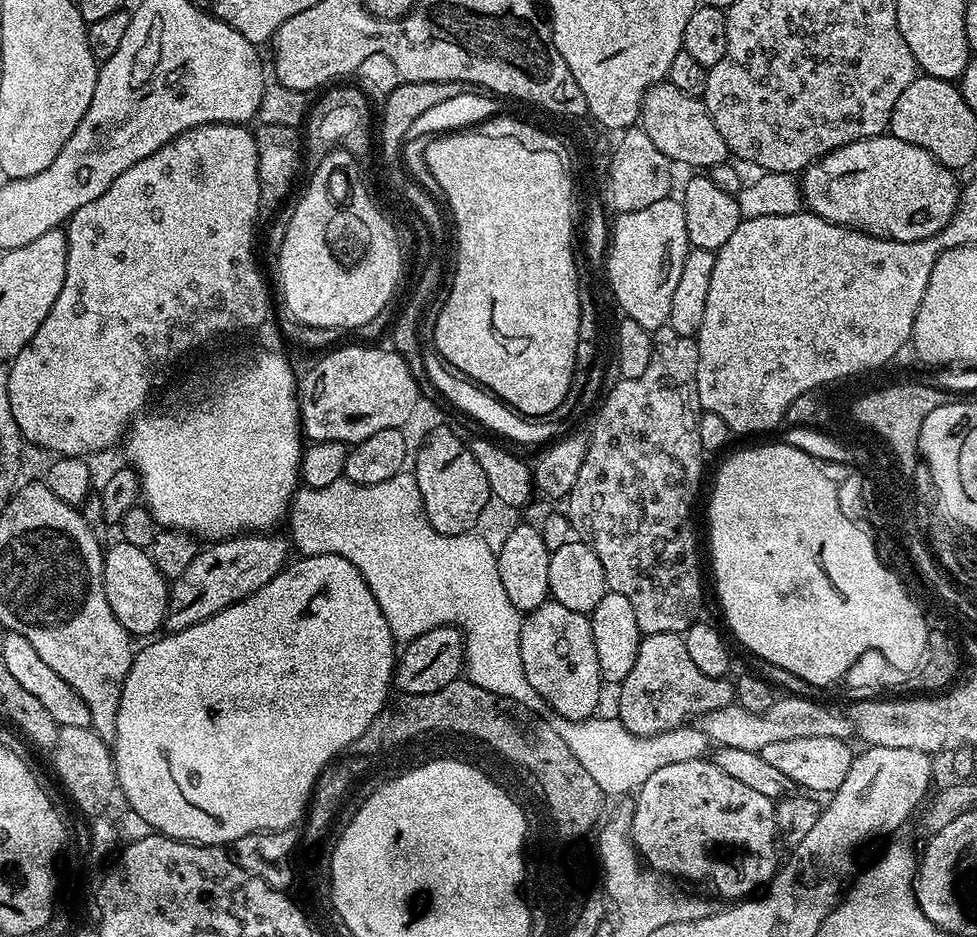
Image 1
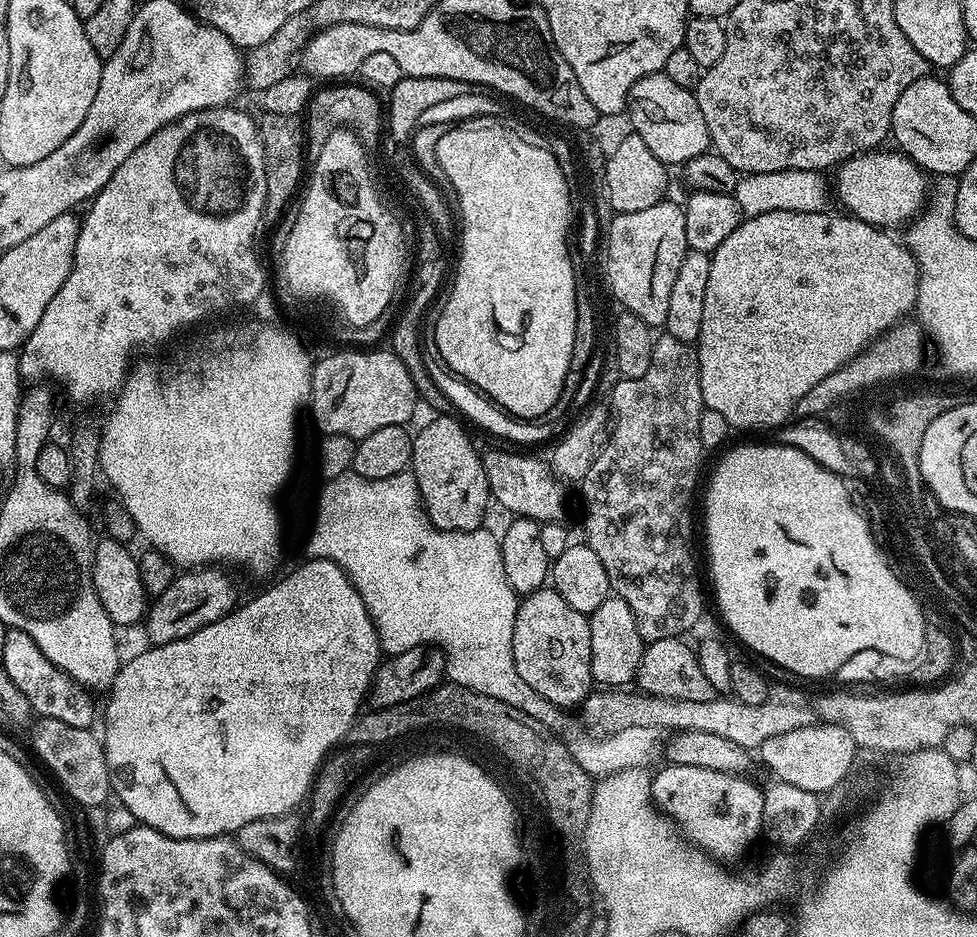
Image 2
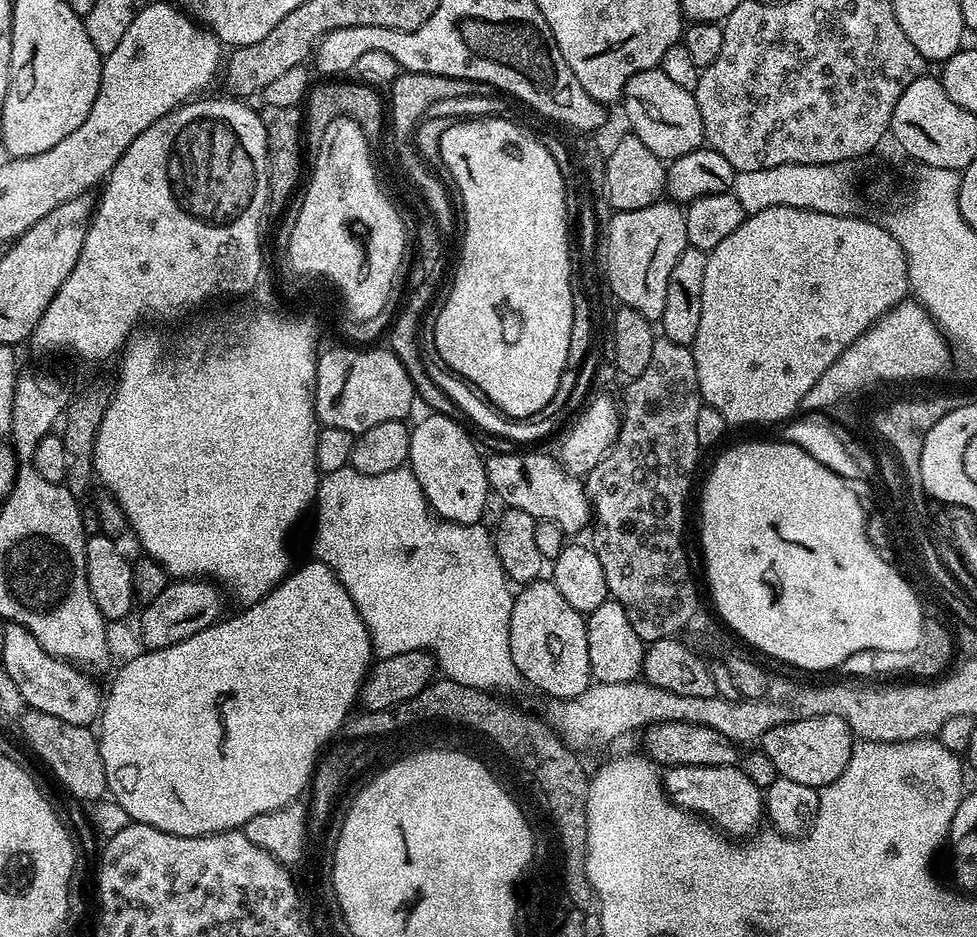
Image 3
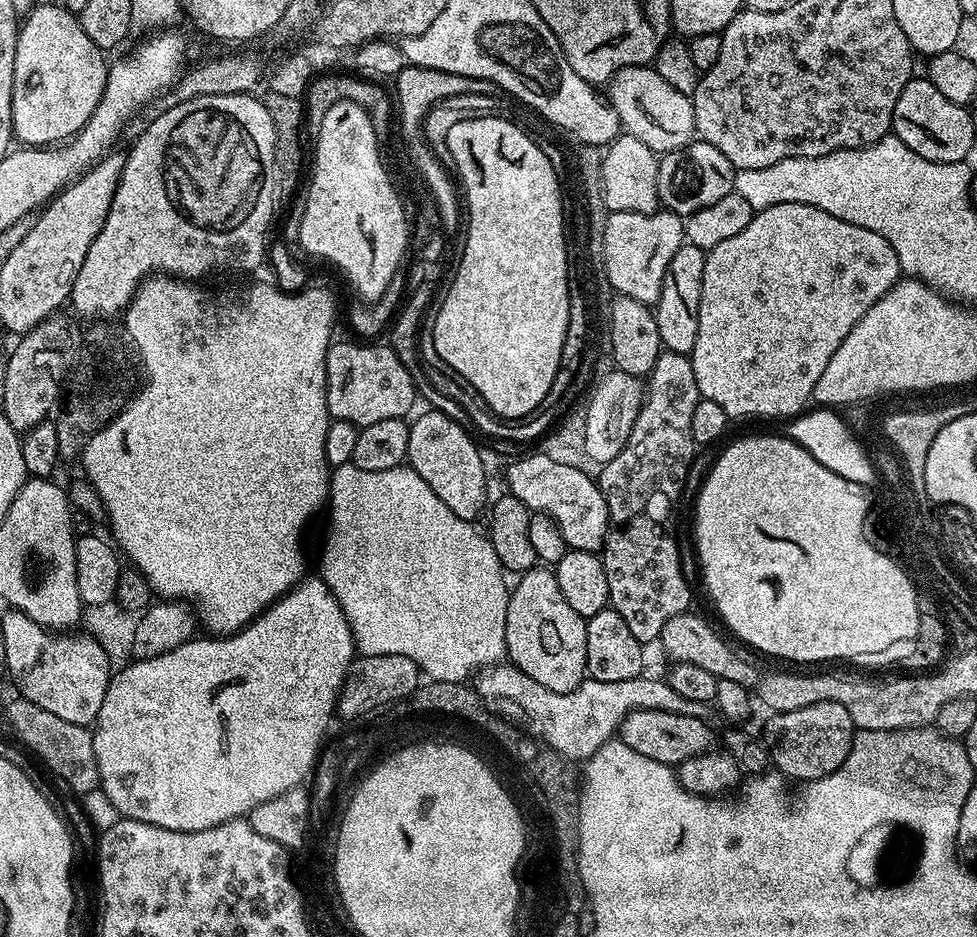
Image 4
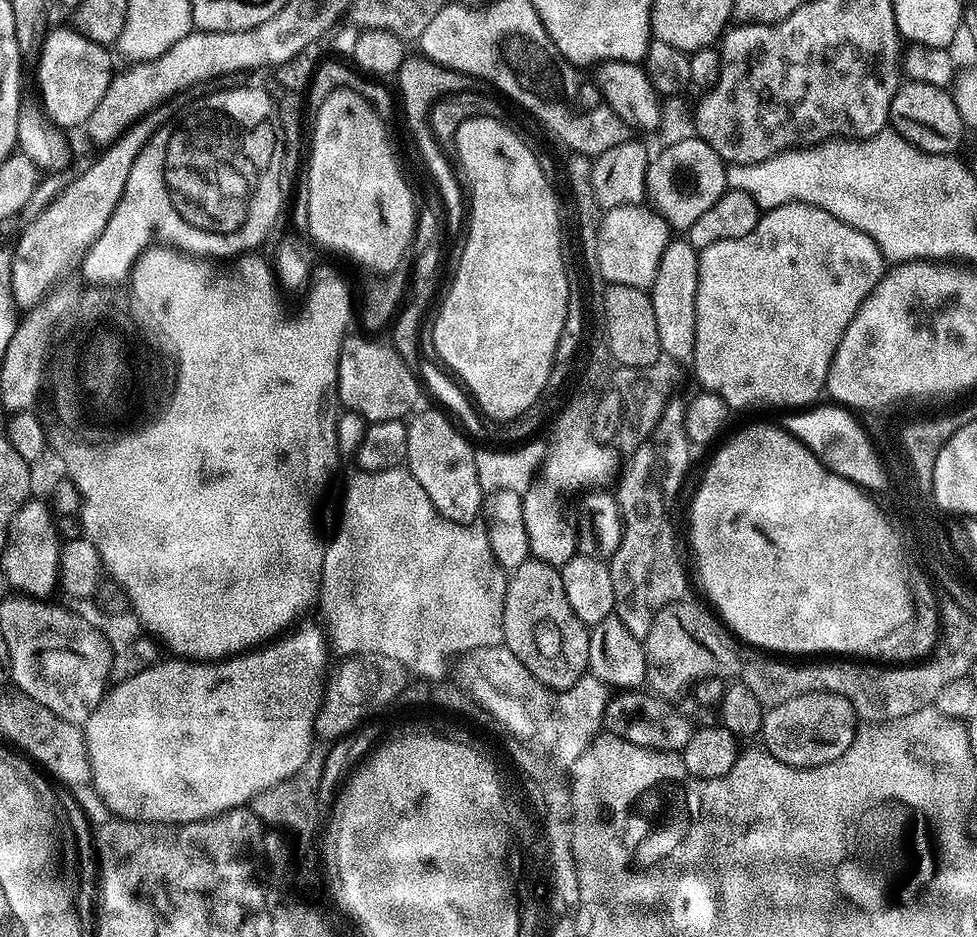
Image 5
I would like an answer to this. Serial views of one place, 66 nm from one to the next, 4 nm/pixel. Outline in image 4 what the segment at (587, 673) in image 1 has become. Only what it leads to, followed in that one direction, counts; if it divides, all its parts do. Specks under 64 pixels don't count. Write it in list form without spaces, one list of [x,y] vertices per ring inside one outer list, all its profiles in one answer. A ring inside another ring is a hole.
[[[537,566],[523,573],[511,589],[506,610],[506,656],[522,674],[530,674],[534,682],[546,686],[546,690],[569,692],[586,679],[586,620],[566,602],[558,586],[555,571],[548,566]]]

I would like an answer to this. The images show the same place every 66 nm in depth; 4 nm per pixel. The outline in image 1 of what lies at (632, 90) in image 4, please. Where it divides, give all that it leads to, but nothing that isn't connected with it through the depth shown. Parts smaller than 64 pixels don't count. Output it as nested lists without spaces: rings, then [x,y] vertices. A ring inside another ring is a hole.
[[[661,82],[648,89],[640,107],[638,124],[646,130],[654,146],[658,146],[658,150],[662,150],[662,154],[666,154],[666,158],[670,158],[677,165],[689,164],[690,167],[696,168],[692,170],[710,170],[714,165],[723,164],[729,159],[726,142],[722,139],[722,134],[718,134],[718,126],[714,126],[714,118],[710,118],[703,99],[678,90],[678,86],[673,84]]]

